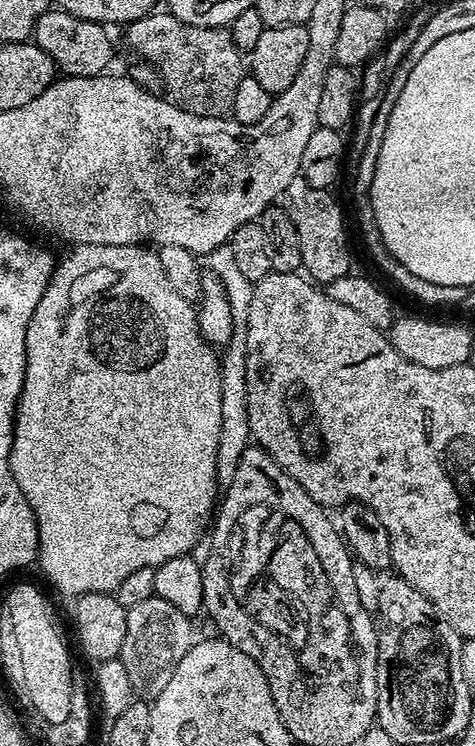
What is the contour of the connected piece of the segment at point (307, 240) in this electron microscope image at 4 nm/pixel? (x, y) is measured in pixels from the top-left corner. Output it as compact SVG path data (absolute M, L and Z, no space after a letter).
M297 178L290 182L290 186L286 186L282 197L282 204L290 222L294 222L294 230L298 230L303 271L313 281L324 286L334 282L334 278L349 275L351 268L348 267L352 264L352 252L348 249L348 232L344 229L344 216L332 194L329 189L310 186L310 182Z

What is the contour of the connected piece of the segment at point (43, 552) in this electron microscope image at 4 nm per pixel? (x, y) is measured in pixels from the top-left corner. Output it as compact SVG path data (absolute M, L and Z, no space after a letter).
M81 244L81 245L79 245L79 246L76 246L76 247L73 247L73 248L72 248L72 249L71 249L71 251L72 251L72 253L70 253L70 254L69 254L69 256L68 256L68 257L66 257L66 258L65 258L65 260L64 260L64 261L62 261L62 259L61 259L61 260L60 260L60 261L59 261L59 263L57 263L57 264L56 264L56 265L55 265L55 268L54 268L54 270L53 270L53 272L52 272L52 277L50 277L50 278L49 278L49 284L48 284L48 285L47 285L47 286L46 286L46 288L45 288L45 293L44 293L44 294L42 294L42 298L41 298L41 301L40 301L40 302L38 302L38 306L37 306L37 309L36 309L36 310L34 310L34 314L33 314L33 317L32 317L32 318L30 318L30 322L29 322L29 324L28 324L28 329L27 329L27 330L26 330L26 342L25 342L25 354L26 354L26 370L25 370L25 371L24 371L24 388L23 388L23 389L22 389L22 391L21 391L21 392L20 392L20 401L19 401L19 402L18 402L18 406L17 406L17 407L16 407L16 425L15 425L15 426L14 426L14 446L13 446L13 447L12 447L12 453L11 453L11 454L10 454L10 466L11 466L11 467L12 467L12 473L13 473L13 474L14 474L14 482L18 482L18 490L22 490L22 494L23 494L23 495L24 495L24 497L25 497L25 498L26 498L26 502L30 502L30 510L31 510L31 511L32 511L32 513L33 513L33 514L34 514L34 518L35 518L35 519L36 519L36 529L37 529L37 530L38 530L38 546L39 546L39 547L40 547L40 550L39 550L39 553L38 553L38 568L41 568L41 570L42 570L42 571L44 571L44 576L45 576L45 578L46 578L46 579L48 579L48 580L49 580L49 582L50 582L50 583L52 583L52 584L53 584L53 586L54 586L54 587L56 587L56 588L57 588L57 590L58 590L58 591L60 591L60 592L61 592L61 594L62 594L62 595L64 595L64 596L69 596L69 598L75 598L75 597L77 597L77 596L81 596L81 595L82 595L82 594L90 594L90 593L91 593L91 592L107 592L107 593L109 593L109 594L112 594L112 593L115 593L115 591L116 591L116 587L118 587L118 586L119 586L119 584L121 584L121 582L123 582L123 580L125 580L125 579L126 579L126 578L127 578L127 576L128 576L128 575L130 575L130 574L134 574L134 570L142 570L142 569L143 569L143 568L155 568L155 569L156 569L156 568L157 568L157 567L158 567L158 565L159 565L159 564L161 564L161 563L162 563L162 562L166 562L166 561L167 561L167 560L169 560L169 559L170 559L170 558L178 558L178 557L179 557L179 556L186 556L186 555L189 555L189 553L191 553L191 551L192 551L192 549L193 549L193 548L194 548L194 547L195 547L195 545L196 545L196 544L197 544L197 543L199 543L199 541L200 541L200 540L201 540L201 539L202 539L202 537L203 537L203 536L204 536L204 535L205 535L205 532L206 532L206 529L207 529L207 528L208 528L208 527L209 527L209 524L210 524L210 521L211 521L211 520L212 520L212 519L213 519L213 516L214 516L214 509L215 509L215 508L216 508L216 507L217 507L217 504L218 504L218 481L217 481L217 476L216 476L216 455L217 455L217 454L218 454L218 442L219 442L219 430L220 430L220 429L221 429L221 427L222 427L222 382L221 382L221 381L220 381L220 362L219 362L219 359L218 359L218 356L217 356L217 353L216 353L216 352L215 352L215 354L214 354L214 353L212 353L212 351L214 351L214 348L213 348L213 345L212 345L212 344L210 344L210 343L209 343L209 342L207 342L207 340L205 340L205 339L204 339L204 337L203 337L203 336L202 336L202 335L201 335L201 332L200 332L200 328L199 328L199 322L198 322L198 320L197 320L197 309L196 309L196 308L195 308L195 307L193 307L193 305L192 305L192 304L191 304L191 303L189 303L189 302L188 302L188 301L187 301L187 300L186 300L186 298L182 298L182 296L181 296L181 295L179 295L179 294L178 294L178 293L177 293L177 291L176 291L176 290L174 290L174 287L172 287L172 286L170 286L170 282L168 282L168 281L167 281L167 278L166 278L166 274L164 274L164 273L163 273L163 270L162 270L162 266L160 266L160 265L159 265L159 258L158 258L158 256L157 256L157 253L156 253L156 252L155 252L155 251L153 251L153 249L152 249L152 248L151 248L151 247L148 247L148 246L141 246L141 245L138 245L138 244L127 244L127 245L126 245L126 246L98 246L98 245L97 245L97 244Z

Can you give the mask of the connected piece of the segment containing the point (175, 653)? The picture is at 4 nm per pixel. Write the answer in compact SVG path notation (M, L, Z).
M158 595L146 598L146 602L138 602L138 606L128 609L126 638L118 659L122 666L126 666L133 697L151 702L158 698L158 694L162 694L162 689L174 675L174 666L182 662L194 643L192 623L190 617L180 610L174 610L166 598Z

